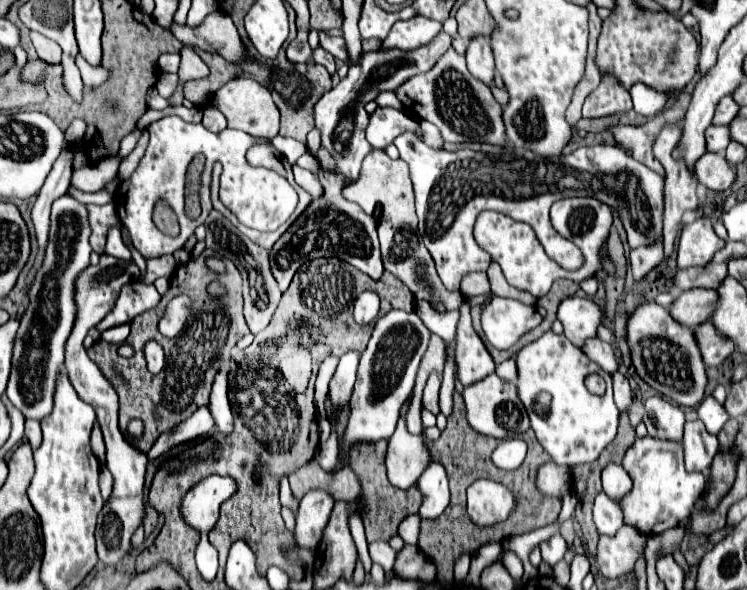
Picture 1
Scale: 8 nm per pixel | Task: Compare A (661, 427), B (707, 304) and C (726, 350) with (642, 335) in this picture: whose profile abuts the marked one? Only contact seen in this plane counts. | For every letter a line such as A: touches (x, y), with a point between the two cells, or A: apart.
A: touches (670, 400)
B: touches (679, 321)
C: touches (699, 348)

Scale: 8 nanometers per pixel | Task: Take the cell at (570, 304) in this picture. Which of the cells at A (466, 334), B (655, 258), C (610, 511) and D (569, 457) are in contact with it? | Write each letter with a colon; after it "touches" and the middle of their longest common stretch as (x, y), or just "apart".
A: apart
B: apart
C: apart
D: touches (572, 343)

